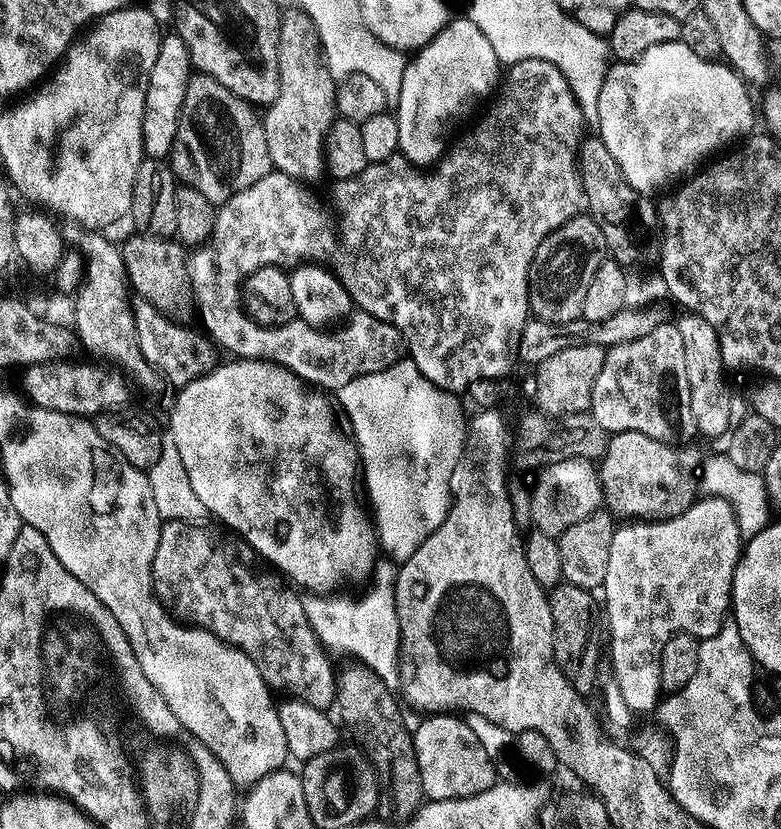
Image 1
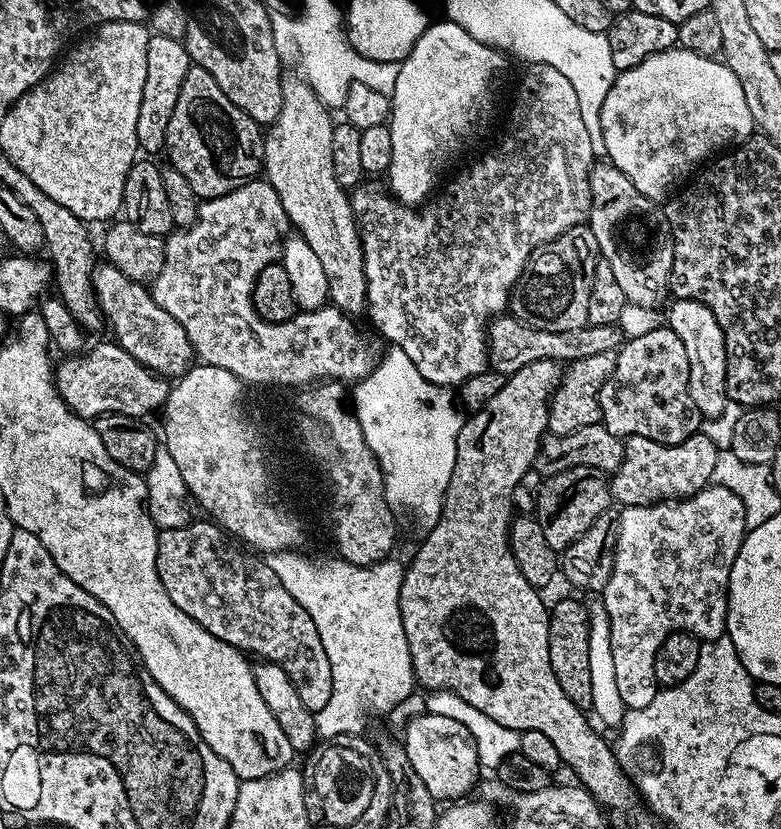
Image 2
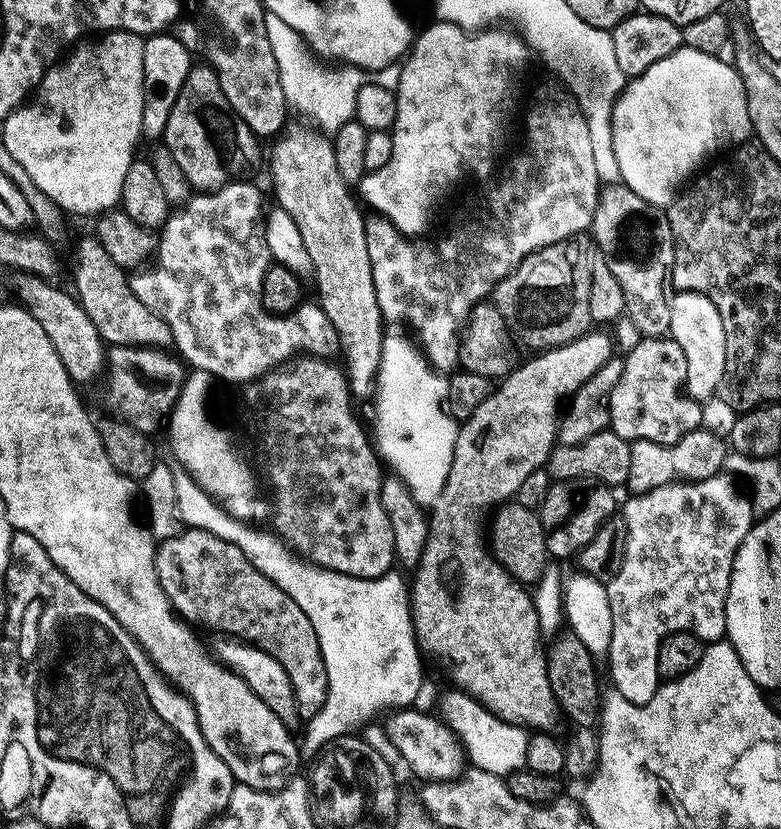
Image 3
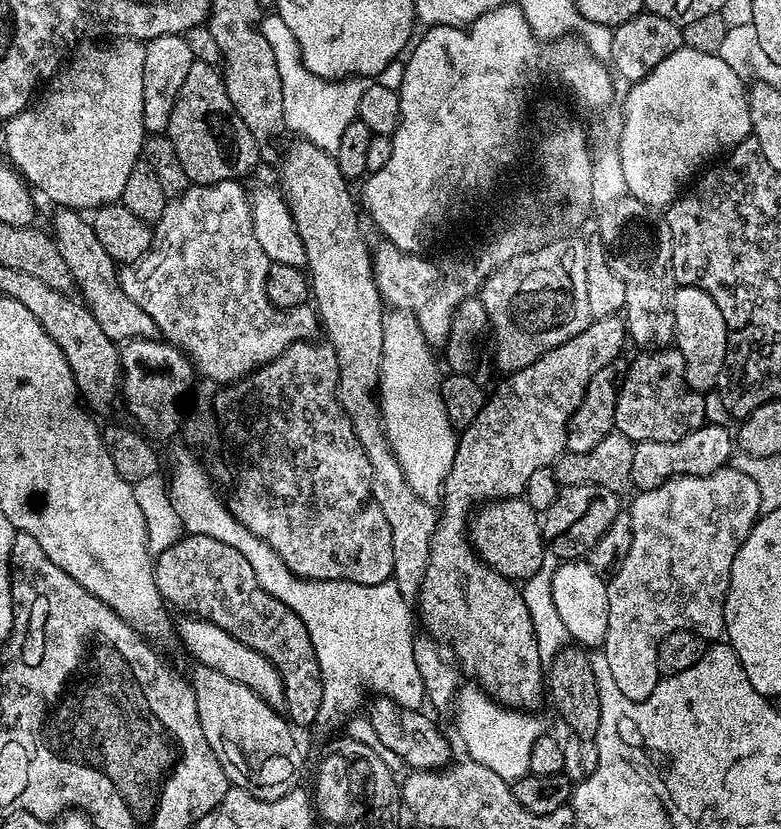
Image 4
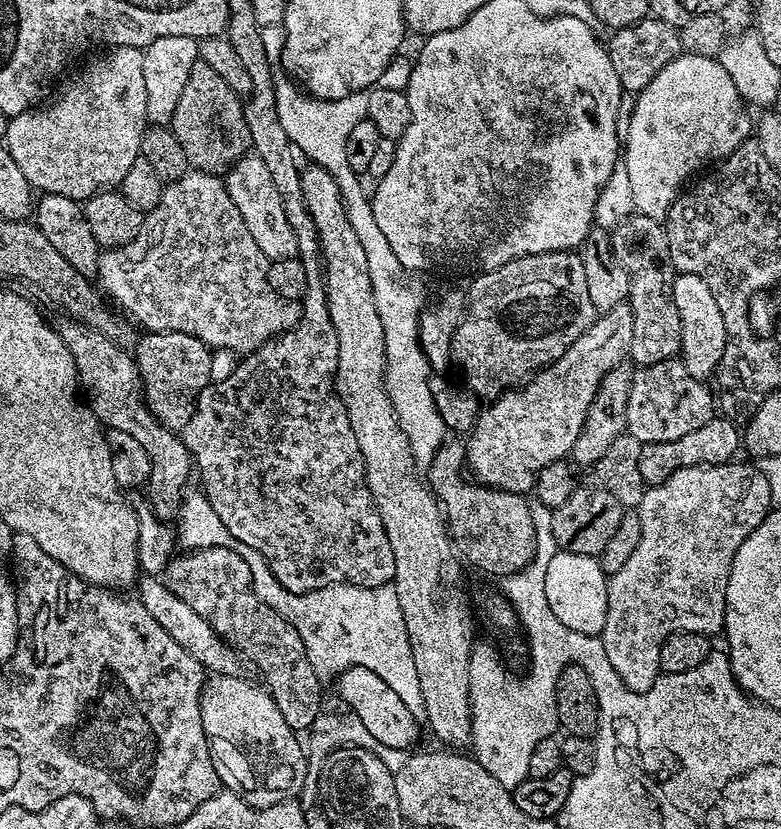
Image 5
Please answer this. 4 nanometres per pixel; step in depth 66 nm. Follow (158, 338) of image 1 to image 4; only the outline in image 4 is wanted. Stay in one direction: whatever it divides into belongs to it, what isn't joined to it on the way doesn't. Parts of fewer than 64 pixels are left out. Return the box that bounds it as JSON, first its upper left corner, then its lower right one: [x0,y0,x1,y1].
[50,207,157,342]

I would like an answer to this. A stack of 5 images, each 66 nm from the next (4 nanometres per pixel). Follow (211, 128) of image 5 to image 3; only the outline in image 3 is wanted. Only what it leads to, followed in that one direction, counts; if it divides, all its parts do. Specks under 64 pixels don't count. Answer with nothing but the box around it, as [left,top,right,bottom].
[162,64,262,192]

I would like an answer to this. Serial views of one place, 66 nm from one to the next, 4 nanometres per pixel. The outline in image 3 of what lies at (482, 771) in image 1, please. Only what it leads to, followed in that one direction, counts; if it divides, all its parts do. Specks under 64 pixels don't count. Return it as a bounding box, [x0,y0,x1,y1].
[384,708,468,781]

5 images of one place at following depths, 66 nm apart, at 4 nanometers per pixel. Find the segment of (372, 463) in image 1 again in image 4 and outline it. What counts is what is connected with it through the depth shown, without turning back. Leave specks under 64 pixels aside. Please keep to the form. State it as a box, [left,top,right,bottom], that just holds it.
[378,310,458,505]

